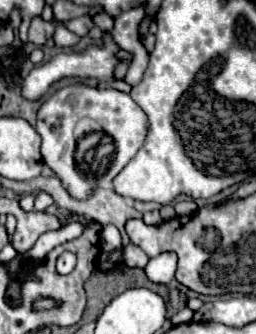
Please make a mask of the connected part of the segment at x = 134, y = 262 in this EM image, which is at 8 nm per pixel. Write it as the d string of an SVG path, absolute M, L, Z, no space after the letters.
M129 243L124 247L123 263L130 268L144 269L149 261L149 257L138 246Z

